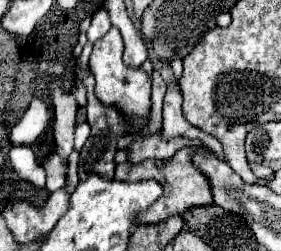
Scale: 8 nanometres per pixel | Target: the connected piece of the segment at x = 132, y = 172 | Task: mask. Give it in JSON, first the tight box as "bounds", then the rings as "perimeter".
{"bounds":[115,148,213,224],"perimeter":[[[191,148],[179,150],[171,160],[145,160],[139,164],[123,162],[115,168],[115,180],[125,180],[125,182],[133,180],[135,182],[135,180],[147,180],[147,178],[161,180],[161,184],[165,184],[165,192],[147,208],[147,212],[143,212],[143,216],[137,218],[137,224],[157,224],[169,216],[183,214],[191,206],[213,204],[207,178],[191,164]]]}

